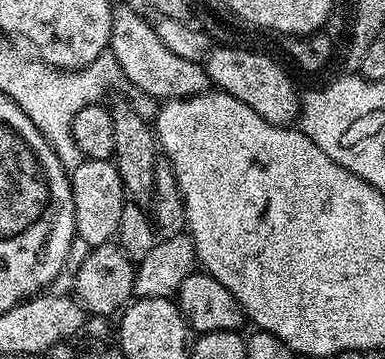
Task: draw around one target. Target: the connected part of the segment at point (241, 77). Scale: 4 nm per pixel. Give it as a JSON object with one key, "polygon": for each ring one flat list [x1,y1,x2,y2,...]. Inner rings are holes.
{"polygon":[[223,46,210,54,209,61,204,61,203,67,209,73,214,89,239,98,239,102,251,106,251,110,255,110,255,114,267,122,292,125,301,114,299,92,297,96,292,78,271,57,265,55,264,51,254,51,248,47]]}

